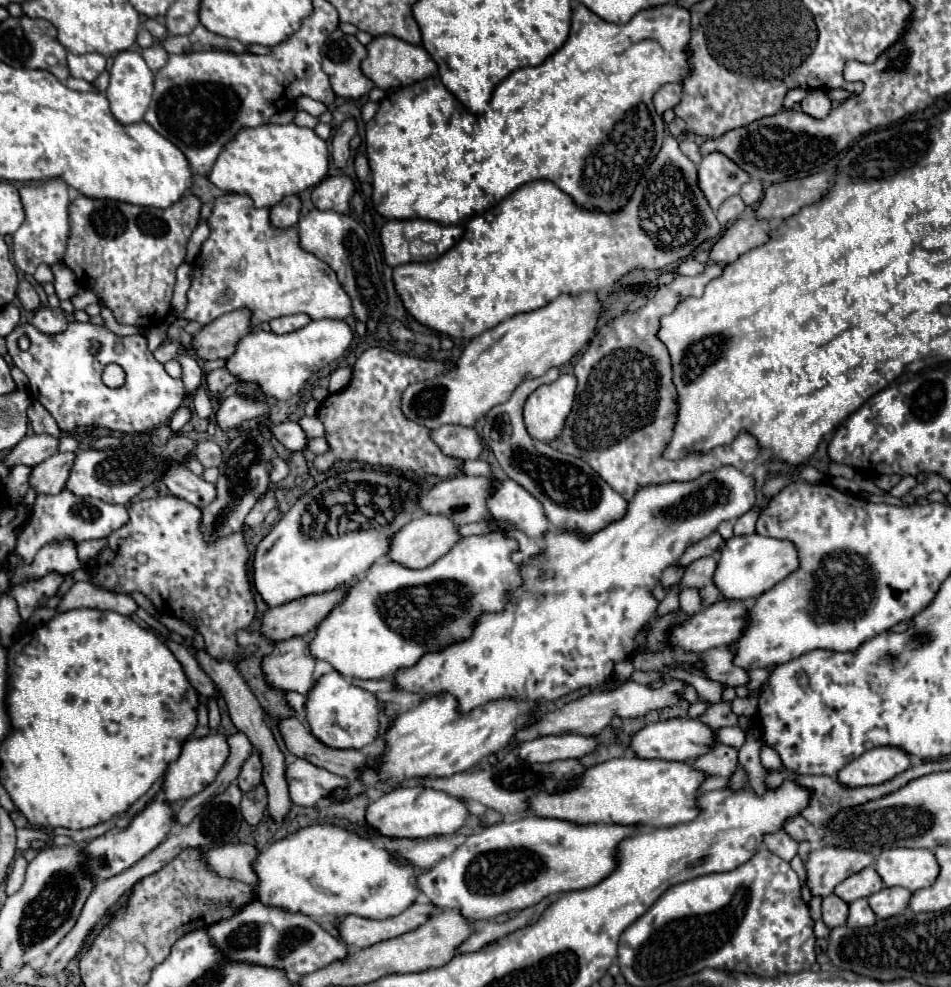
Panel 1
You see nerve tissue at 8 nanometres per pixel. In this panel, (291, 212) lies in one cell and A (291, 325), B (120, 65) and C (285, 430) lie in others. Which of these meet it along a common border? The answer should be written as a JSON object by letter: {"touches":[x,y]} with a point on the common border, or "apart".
{"A":"apart","B":"apart","C":"apart"}

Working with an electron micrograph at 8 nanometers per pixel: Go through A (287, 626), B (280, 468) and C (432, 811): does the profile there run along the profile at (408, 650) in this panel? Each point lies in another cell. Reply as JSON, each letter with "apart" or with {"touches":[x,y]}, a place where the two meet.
{"A":{"touches":[328,612]},"B":"apart","C":"apart"}

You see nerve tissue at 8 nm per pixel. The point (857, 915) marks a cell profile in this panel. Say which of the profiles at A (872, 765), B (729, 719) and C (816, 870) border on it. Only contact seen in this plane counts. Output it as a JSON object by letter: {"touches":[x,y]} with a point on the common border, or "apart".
{"A":"apart","B":"apart","C":"apart"}

